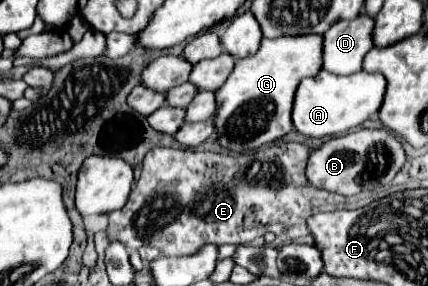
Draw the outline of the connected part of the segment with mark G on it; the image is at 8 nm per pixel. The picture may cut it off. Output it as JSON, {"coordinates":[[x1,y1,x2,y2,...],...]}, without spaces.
{"coordinates":[[309,34,309,36,285,36,275,40,263,38,259,52,255,56,237,60,225,84,215,92,217,112,213,116,213,126,215,126,217,142,221,144,221,148,229,152,249,152,289,134,293,130,291,108,293,108,295,90,303,78,313,76,319,70,321,70,321,36]]}

